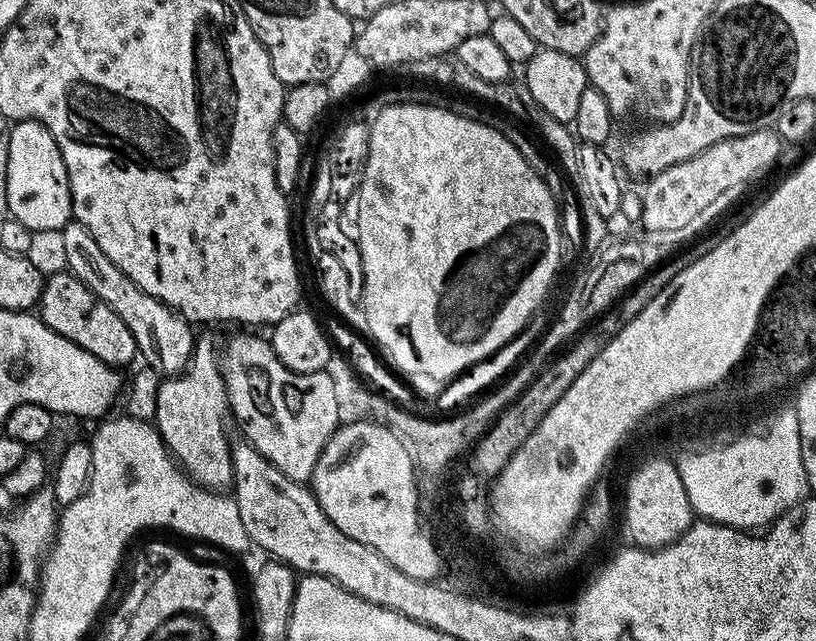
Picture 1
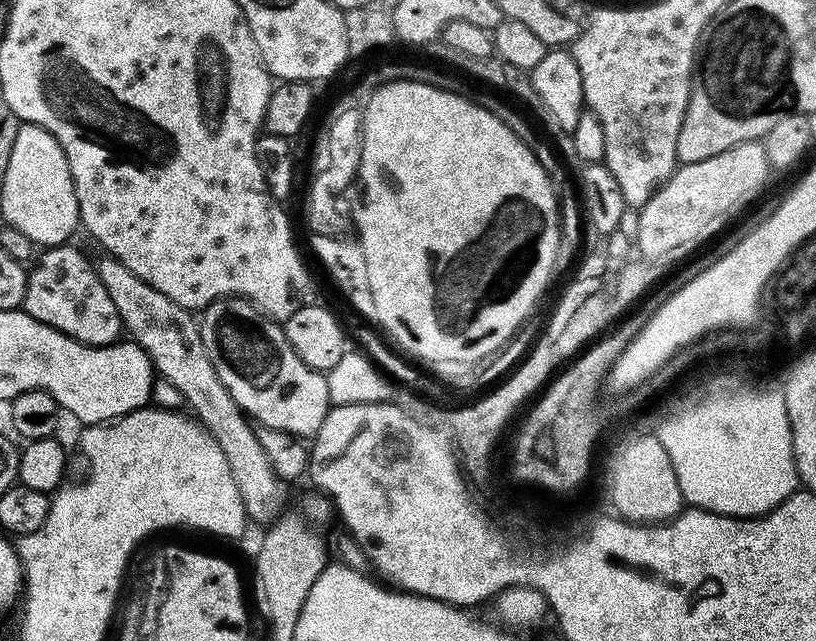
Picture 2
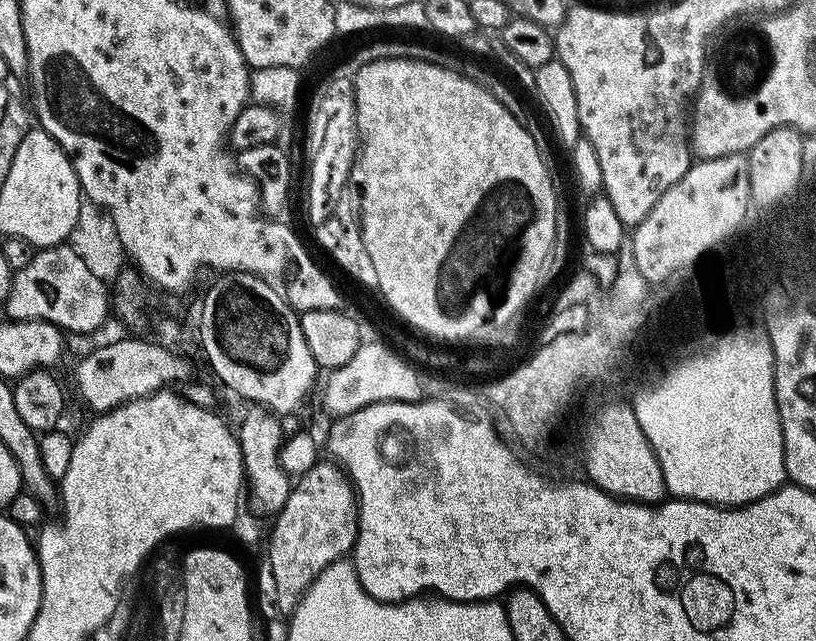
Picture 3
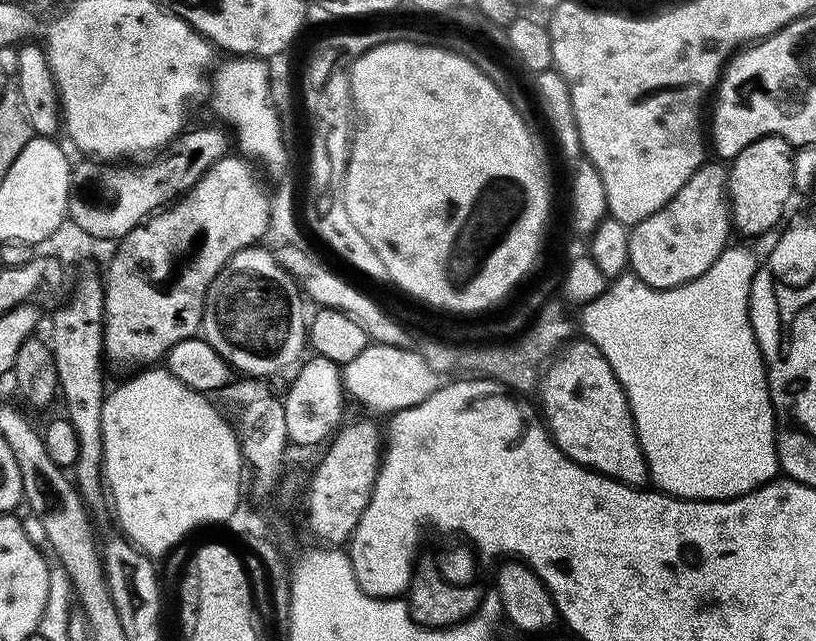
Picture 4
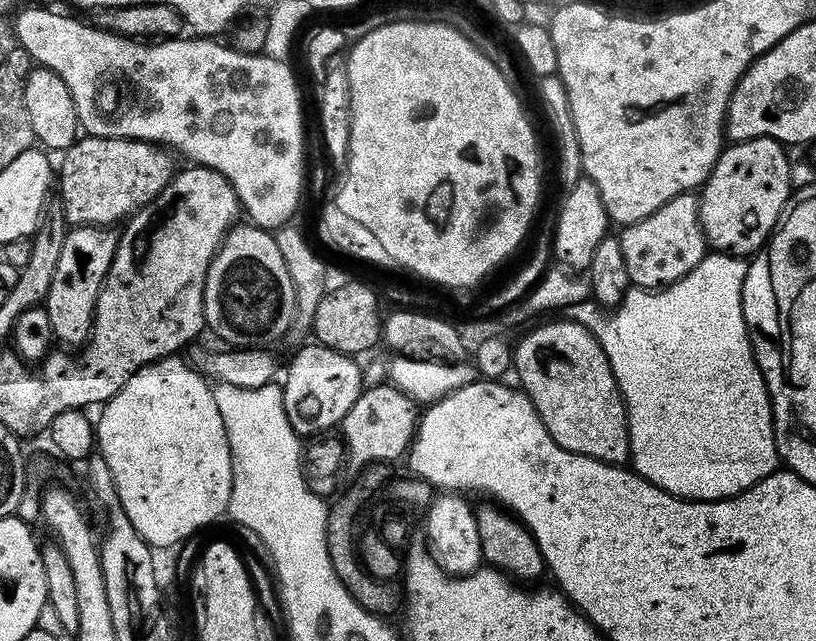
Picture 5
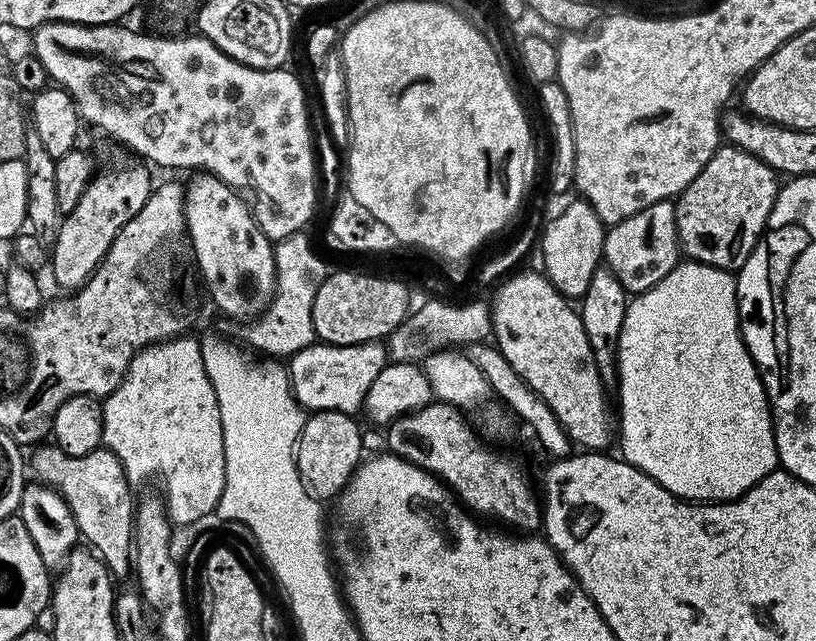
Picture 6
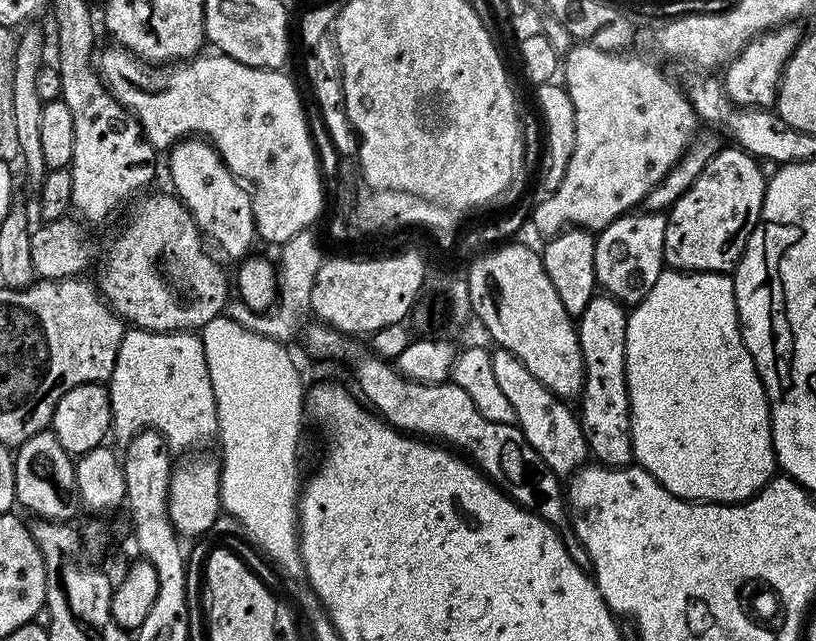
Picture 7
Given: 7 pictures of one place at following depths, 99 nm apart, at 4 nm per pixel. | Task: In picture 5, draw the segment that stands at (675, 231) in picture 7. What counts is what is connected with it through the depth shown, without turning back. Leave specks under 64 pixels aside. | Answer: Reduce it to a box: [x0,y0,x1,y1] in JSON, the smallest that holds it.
[698,136,794,258]

